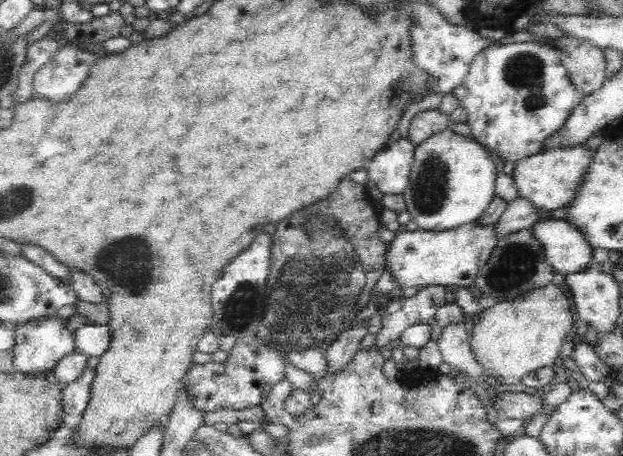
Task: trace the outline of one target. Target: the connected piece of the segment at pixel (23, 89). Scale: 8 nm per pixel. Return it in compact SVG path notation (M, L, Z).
M48 33L28 45L27 61L25 61L20 75L21 86L16 94L17 98L20 99L20 103L32 99L32 88L29 87L29 83L32 81L33 75L36 75L41 66L49 62L52 57L55 57L62 44L51 33Z

